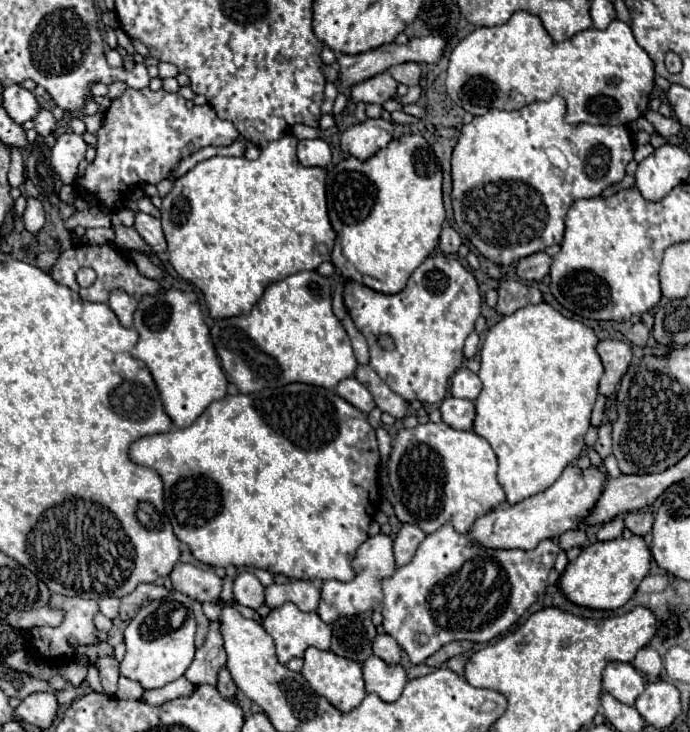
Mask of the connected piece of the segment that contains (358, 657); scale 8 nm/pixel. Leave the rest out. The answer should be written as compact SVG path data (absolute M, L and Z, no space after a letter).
M367 615L341 617L337 625L333 625L331 651L351 661L363 663L371 655L375 635L377 635L375 625Z

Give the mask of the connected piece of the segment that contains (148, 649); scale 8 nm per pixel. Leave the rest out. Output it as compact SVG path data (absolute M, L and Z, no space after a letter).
M171 591L169 597L141 607L125 629L125 645L127 653L121 661L119 673L127 679L139 681L143 689L161 689L183 677L195 655L195 619L191 599L181 591Z

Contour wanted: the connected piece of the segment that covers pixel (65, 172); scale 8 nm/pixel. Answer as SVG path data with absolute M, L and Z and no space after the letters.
M63 133L57 143L51 149L51 165L59 179L65 185L71 185L77 175L77 165L85 159L87 143L81 135L75 133Z

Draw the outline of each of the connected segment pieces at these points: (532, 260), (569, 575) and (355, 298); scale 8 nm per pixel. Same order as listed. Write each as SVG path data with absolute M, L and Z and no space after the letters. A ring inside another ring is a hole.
M543 251L533 253L533 255L529 255L529 257L525 257L525 259L521 259L517 263L517 277L521 281L527 281L527 283L541 281L549 273L551 261L553 259L547 253L543 253Z
M633 535L631 539L613 539L613 541L597 541L581 551L581 555L567 565L561 575L561 591L569 597L569 601L589 607L589 609L609 609L615 611L623 607L639 583L649 575L651 567L651 551L641 535Z
M447 255L427 257L409 277L403 291L385 295L361 283L347 281L345 307L357 329L365 335L375 373L405 401L439 403L445 399L449 379L463 365L463 343L481 315L481 291L473 273ZM391 335L393 349L379 347L377 339Z

